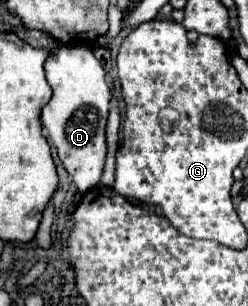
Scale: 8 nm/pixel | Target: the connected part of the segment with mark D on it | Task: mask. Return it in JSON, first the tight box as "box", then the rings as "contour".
{"box":[41,45,111,193],"contour":[[[62,45],[55,53],[49,55],[45,61],[45,73],[47,81],[53,89],[51,101],[45,105],[41,111],[42,133],[52,145],[57,147],[59,159],[63,167],[67,169],[69,175],[73,175],[73,181],[81,193],[93,189],[99,185],[101,175],[103,175],[103,165],[105,165],[105,125],[107,125],[107,115],[109,115],[109,101],[111,101],[111,89],[105,81],[105,71],[99,59],[93,54],[89,45]]]}

